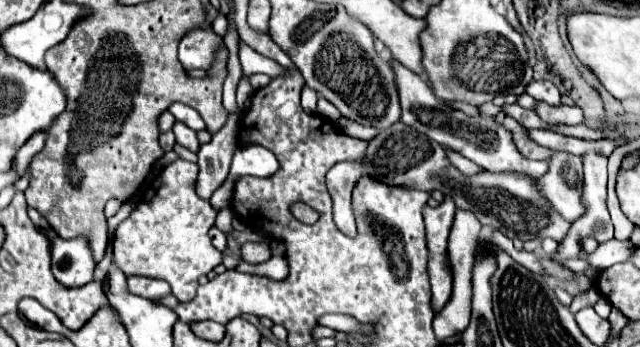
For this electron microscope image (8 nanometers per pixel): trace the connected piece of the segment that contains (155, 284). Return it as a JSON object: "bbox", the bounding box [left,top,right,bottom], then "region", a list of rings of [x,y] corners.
{"bbox":[127,276,171,300],"region":[[[135,276],[135,278],[127,278],[127,284],[129,284],[129,292],[149,300],[159,300],[171,294],[171,286],[165,280]]]}

